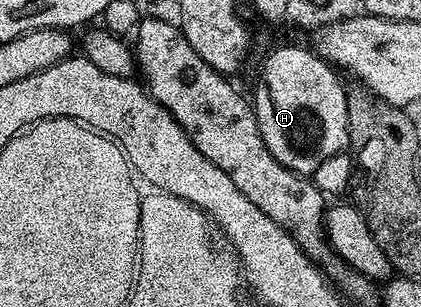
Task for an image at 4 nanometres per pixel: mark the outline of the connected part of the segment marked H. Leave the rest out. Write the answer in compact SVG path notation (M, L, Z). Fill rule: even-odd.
M300 44L279 45L278 49L273 49L266 55L265 62L261 65L257 98L252 98L251 104L257 114L263 143L267 143L267 151L271 151L271 155L275 155L275 159L279 159L283 167L302 175L312 175L319 163L323 163L331 155L346 152L350 144L346 86L336 77L338 74L334 66L318 57L312 48L302 47Z

